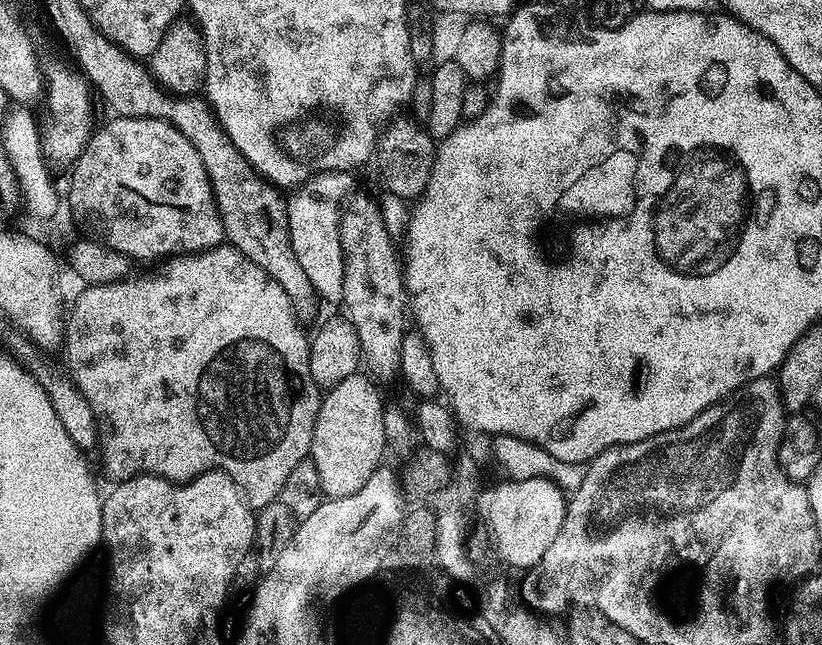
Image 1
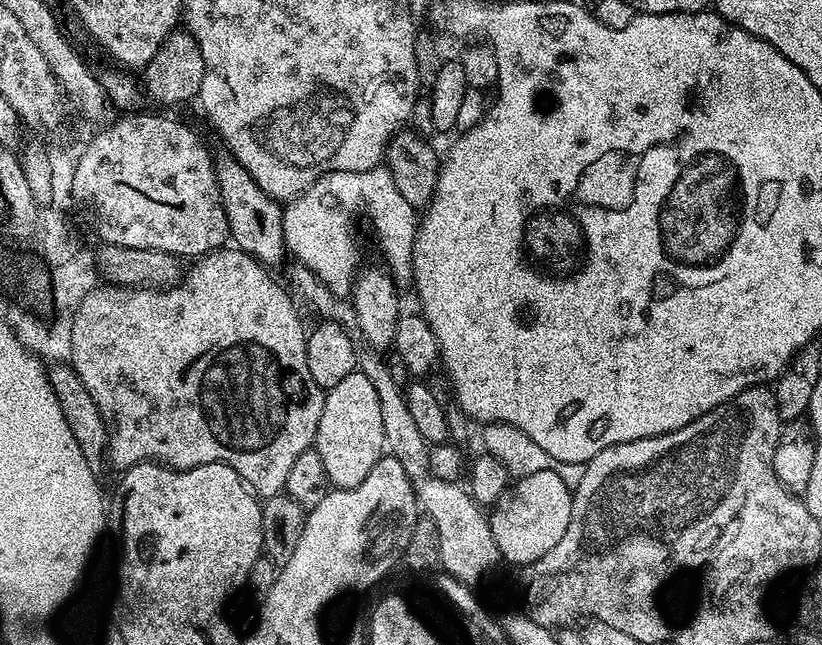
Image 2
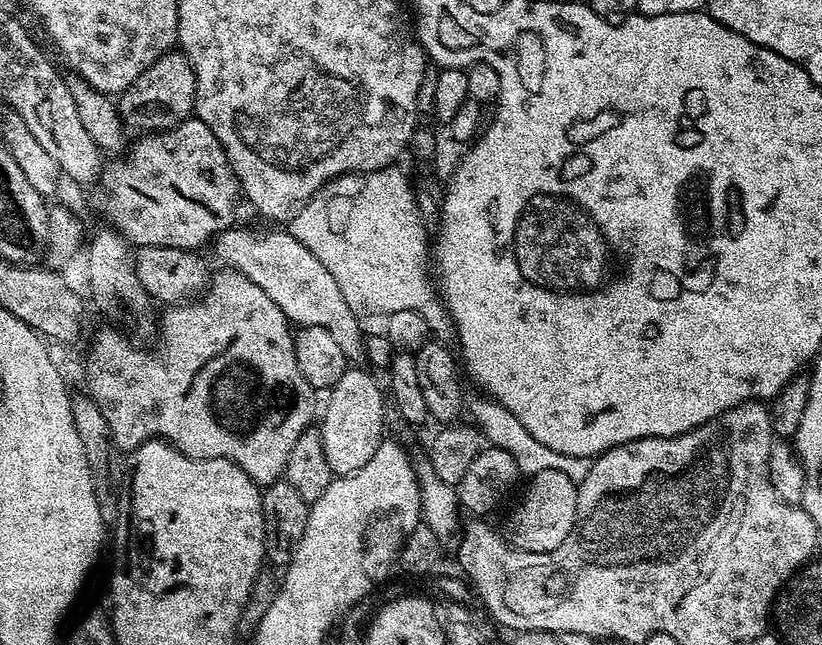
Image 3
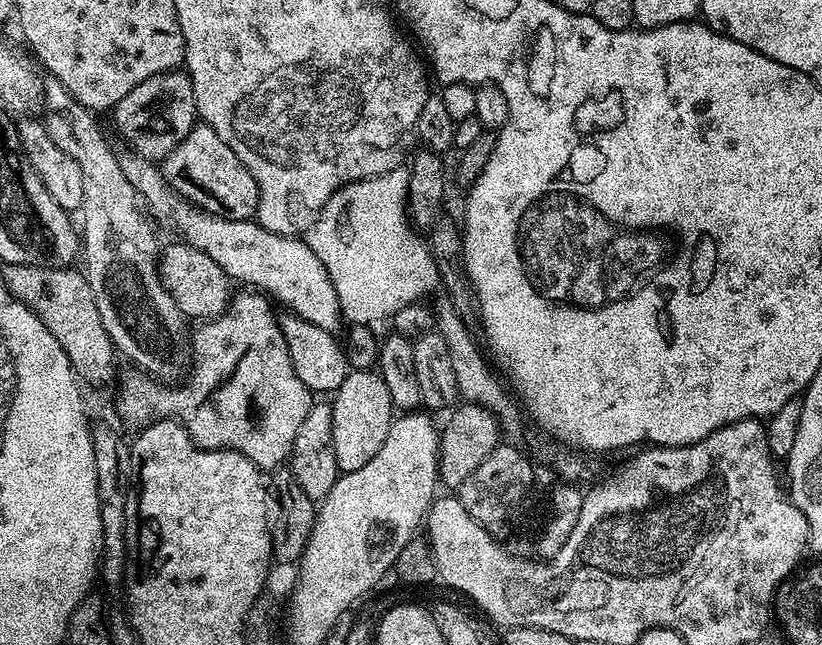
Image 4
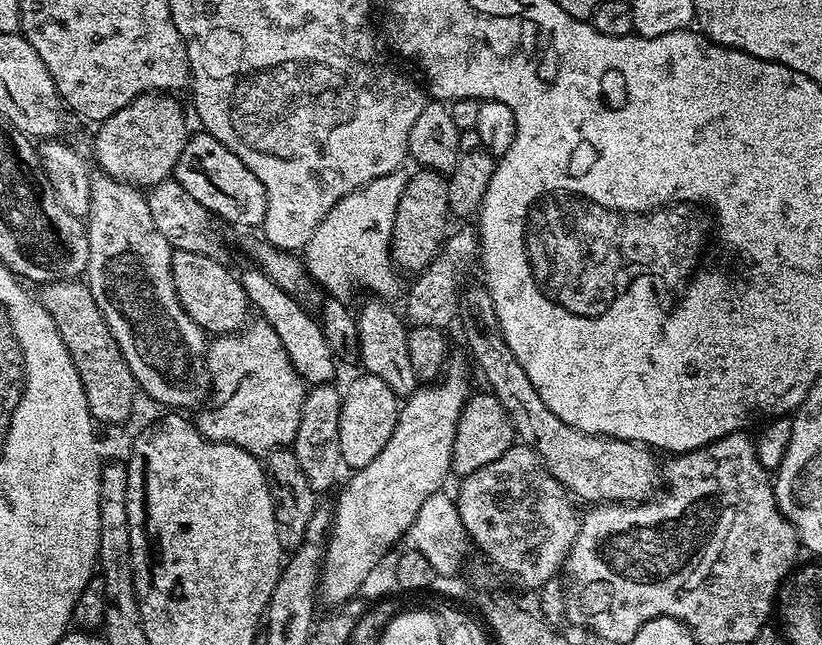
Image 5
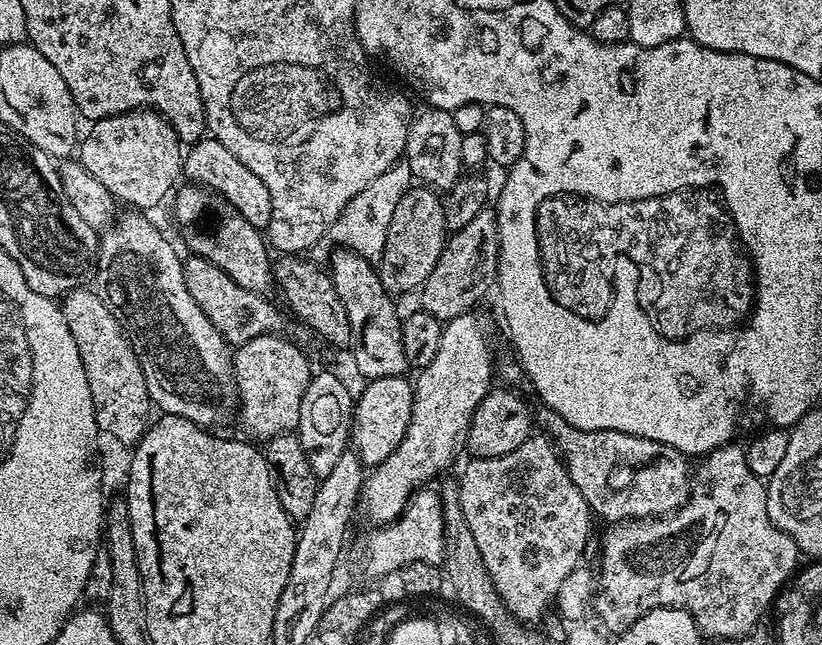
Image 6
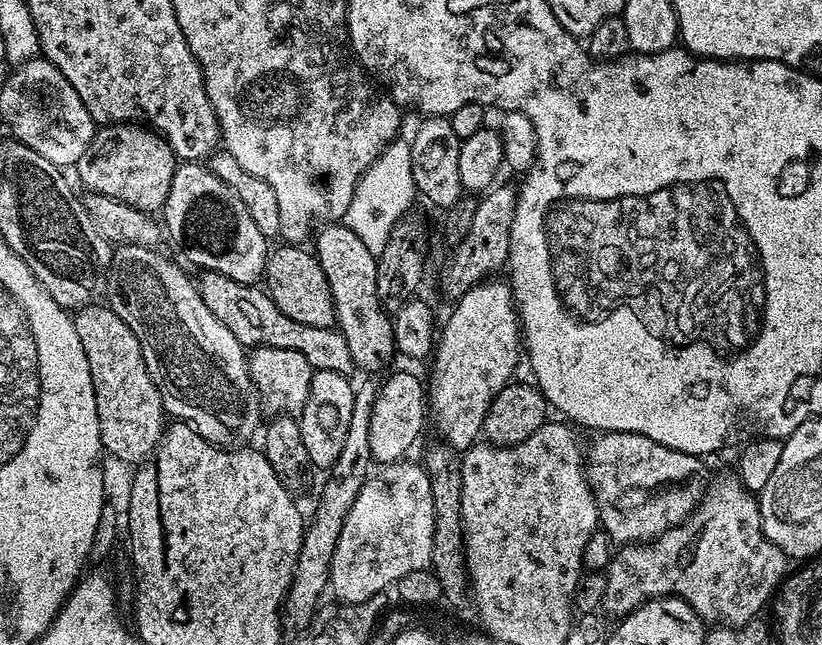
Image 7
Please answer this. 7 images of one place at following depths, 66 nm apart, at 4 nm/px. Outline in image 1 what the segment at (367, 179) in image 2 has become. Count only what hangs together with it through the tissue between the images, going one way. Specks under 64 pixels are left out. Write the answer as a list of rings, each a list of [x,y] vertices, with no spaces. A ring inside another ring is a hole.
[[[319,172],[287,197],[290,242],[293,243],[295,257],[325,305],[339,305],[342,298],[344,255],[340,246],[340,214],[349,195],[352,178],[352,172]]]

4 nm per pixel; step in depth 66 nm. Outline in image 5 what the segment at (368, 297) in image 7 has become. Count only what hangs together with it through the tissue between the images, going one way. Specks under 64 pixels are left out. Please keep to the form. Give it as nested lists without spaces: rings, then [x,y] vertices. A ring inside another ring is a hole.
[[[368,298],[355,313],[358,334],[360,335],[359,363],[364,364],[363,371],[374,378],[382,378],[398,398],[407,398],[416,391],[418,381],[414,374],[414,365],[410,363],[408,328],[401,313],[380,298]]]

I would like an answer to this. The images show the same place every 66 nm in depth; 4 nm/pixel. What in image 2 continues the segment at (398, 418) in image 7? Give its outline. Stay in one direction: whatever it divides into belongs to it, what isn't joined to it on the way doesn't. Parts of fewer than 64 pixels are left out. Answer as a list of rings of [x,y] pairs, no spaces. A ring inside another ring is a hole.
[[[358,370],[351,372],[338,382],[338,386],[327,389],[314,450],[322,458],[322,466],[326,468],[333,489],[356,488],[385,455],[382,406],[378,402],[378,390],[374,390],[366,374]]]

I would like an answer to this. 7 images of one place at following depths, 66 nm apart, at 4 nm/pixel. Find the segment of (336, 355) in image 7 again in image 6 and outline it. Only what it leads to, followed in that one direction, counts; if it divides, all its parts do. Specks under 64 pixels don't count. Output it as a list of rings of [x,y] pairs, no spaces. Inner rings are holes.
[[[189,255],[183,263],[186,288],[190,296],[229,345],[239,346],[258,336],[285,331],[283,318],[264,301],[267,299],[263,295],[239,286],[224,270],[201,256]]]

